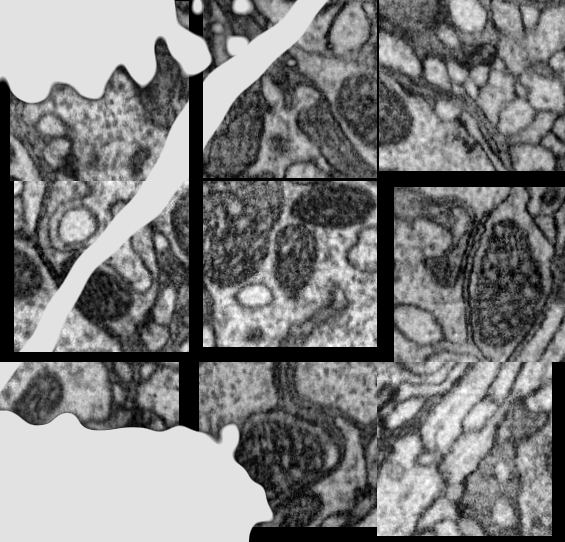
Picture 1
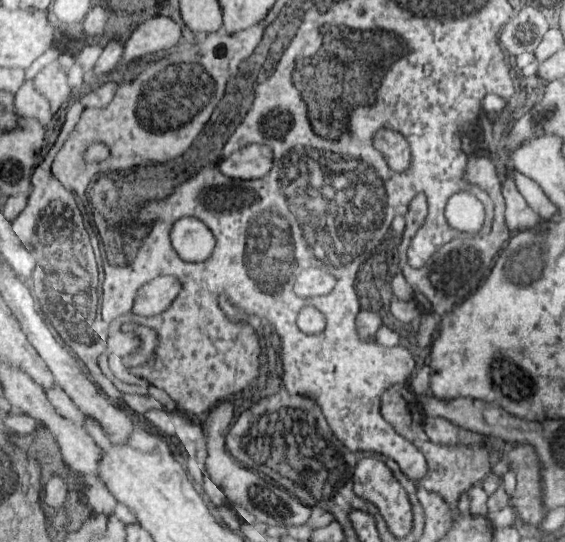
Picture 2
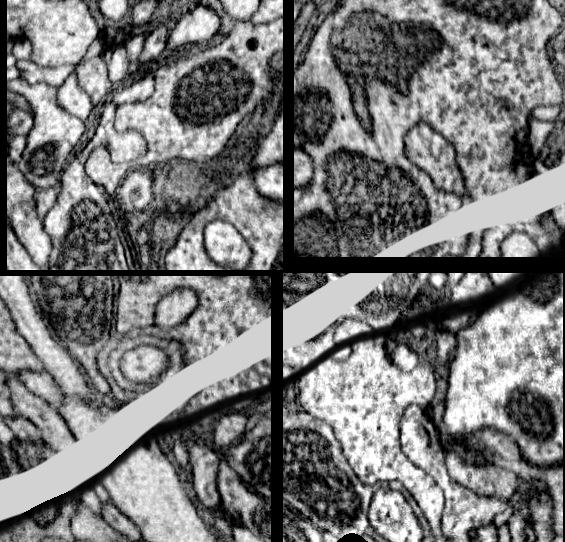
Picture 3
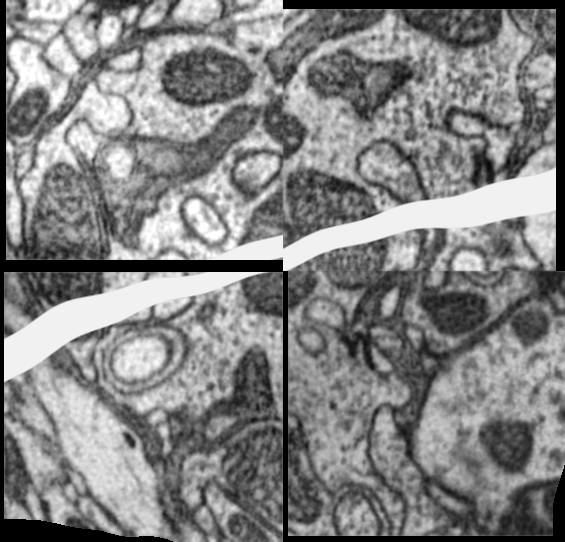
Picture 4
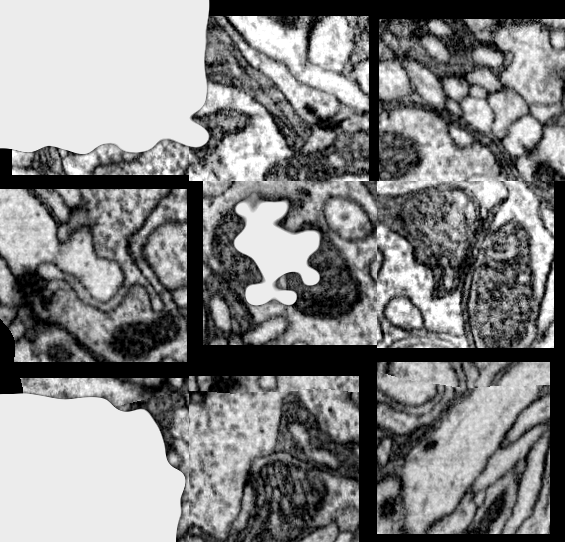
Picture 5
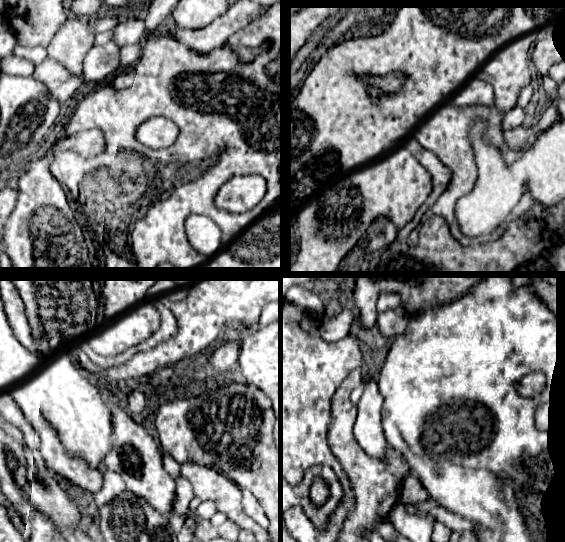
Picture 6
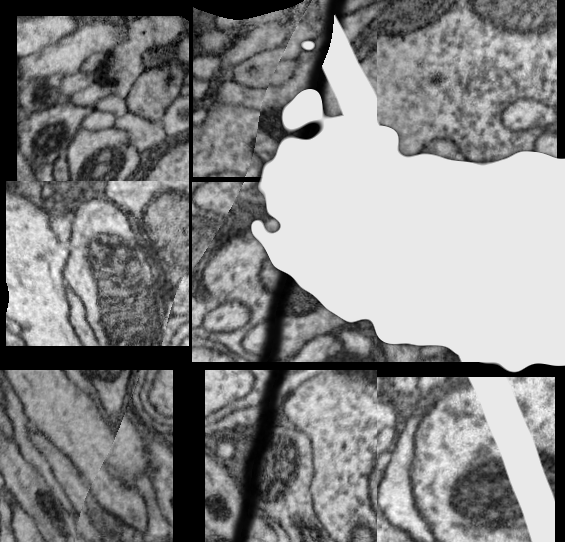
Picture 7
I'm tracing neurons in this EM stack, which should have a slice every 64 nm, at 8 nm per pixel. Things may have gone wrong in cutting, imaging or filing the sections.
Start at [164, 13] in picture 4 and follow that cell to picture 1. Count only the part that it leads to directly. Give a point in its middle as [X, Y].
[435, 74]

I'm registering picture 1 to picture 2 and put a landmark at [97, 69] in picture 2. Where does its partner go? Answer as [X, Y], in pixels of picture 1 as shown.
[442, 76]

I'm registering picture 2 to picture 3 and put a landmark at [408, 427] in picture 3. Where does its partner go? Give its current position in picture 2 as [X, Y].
[387, 397]

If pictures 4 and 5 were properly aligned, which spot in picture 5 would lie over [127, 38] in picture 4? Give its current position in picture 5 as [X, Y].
[465, 121]

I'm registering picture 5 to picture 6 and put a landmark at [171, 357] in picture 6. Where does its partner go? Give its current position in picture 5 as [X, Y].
[346, 429]

